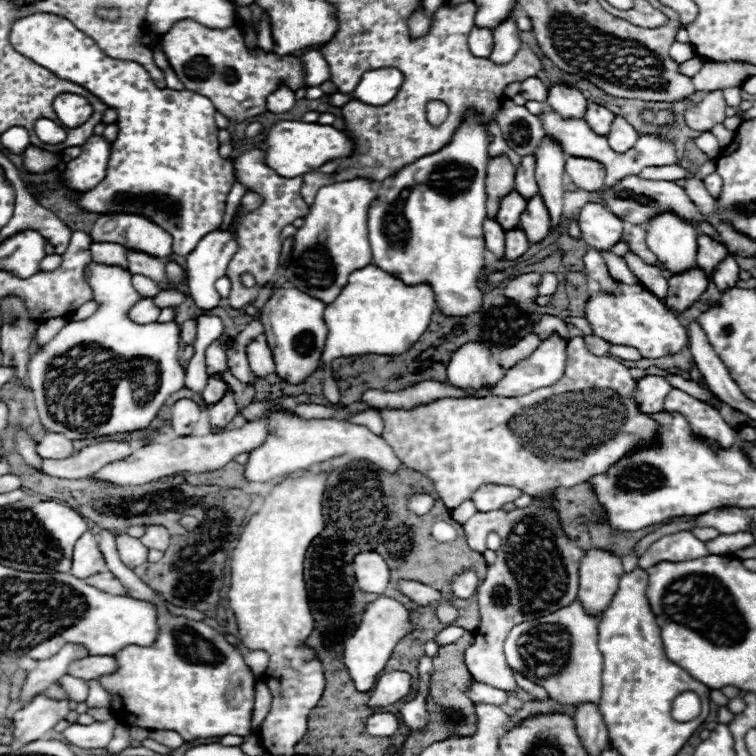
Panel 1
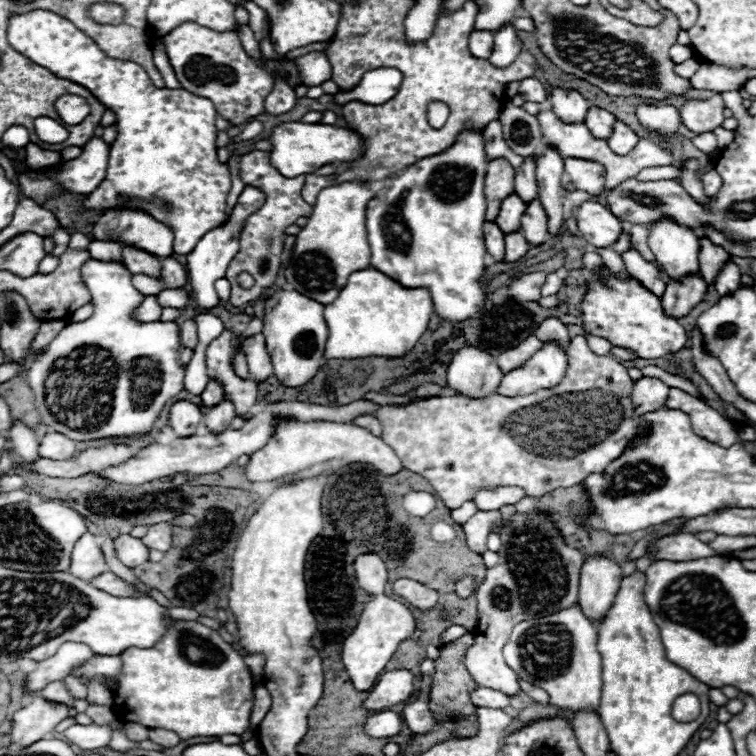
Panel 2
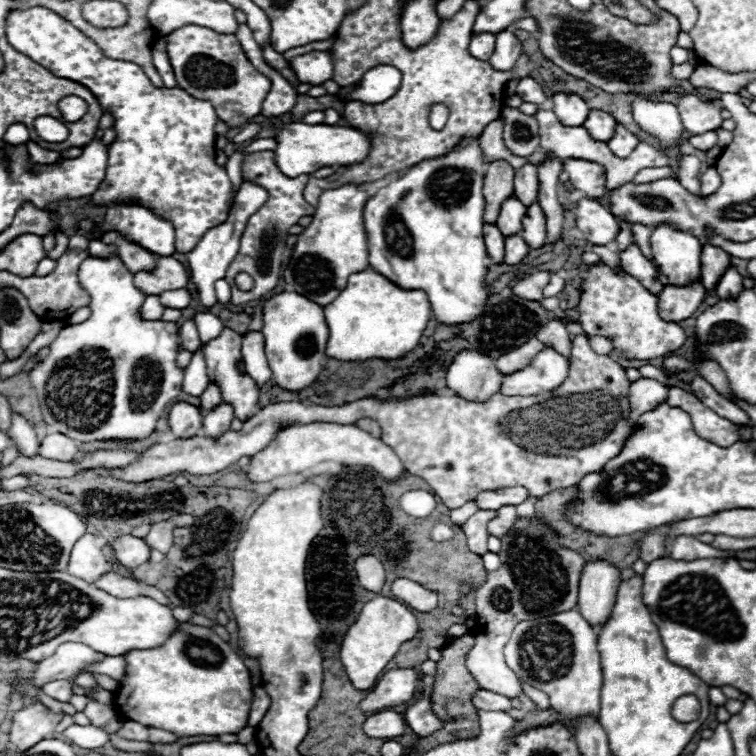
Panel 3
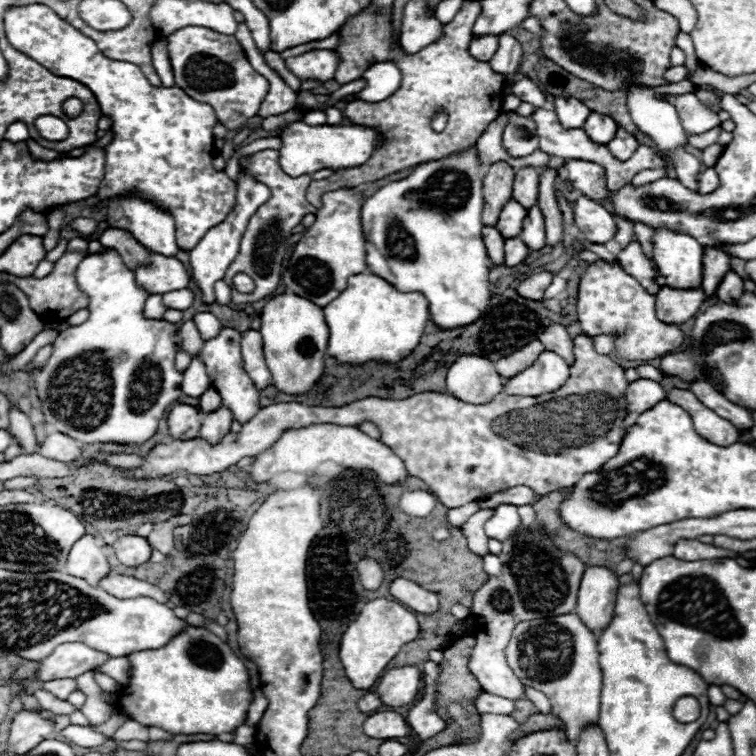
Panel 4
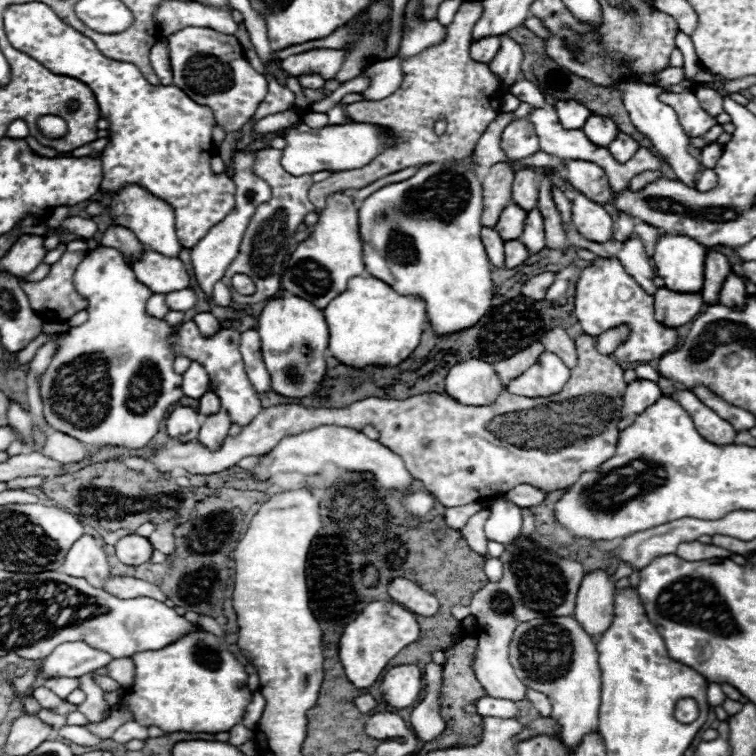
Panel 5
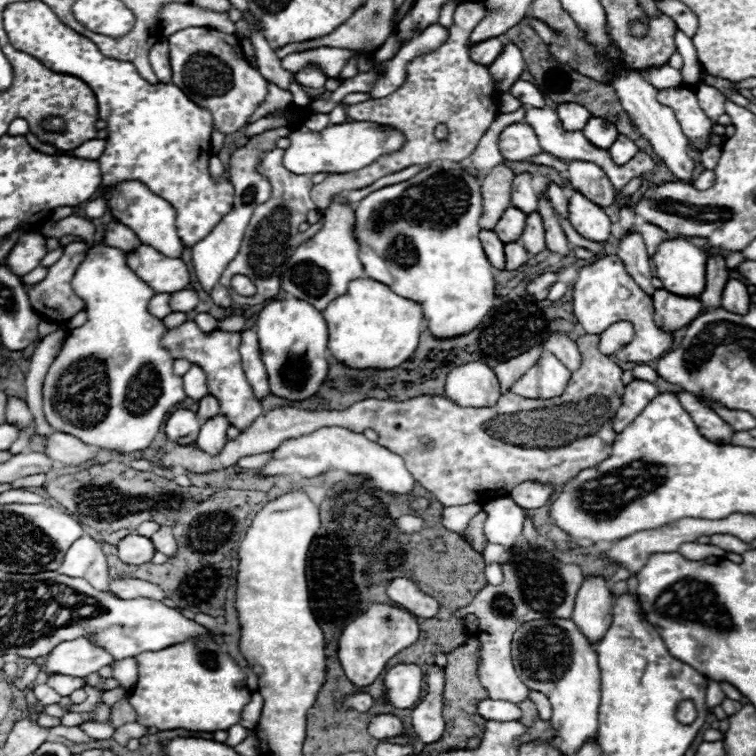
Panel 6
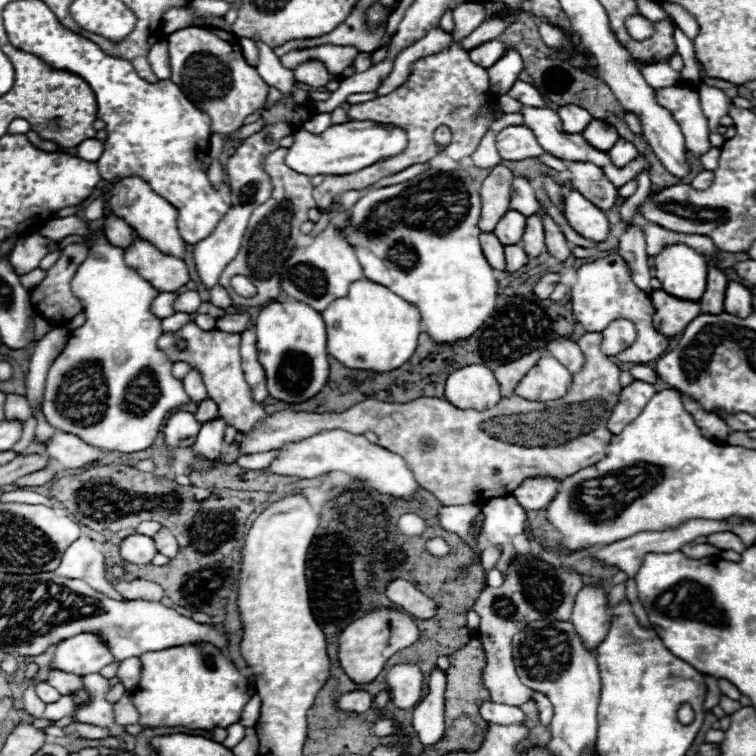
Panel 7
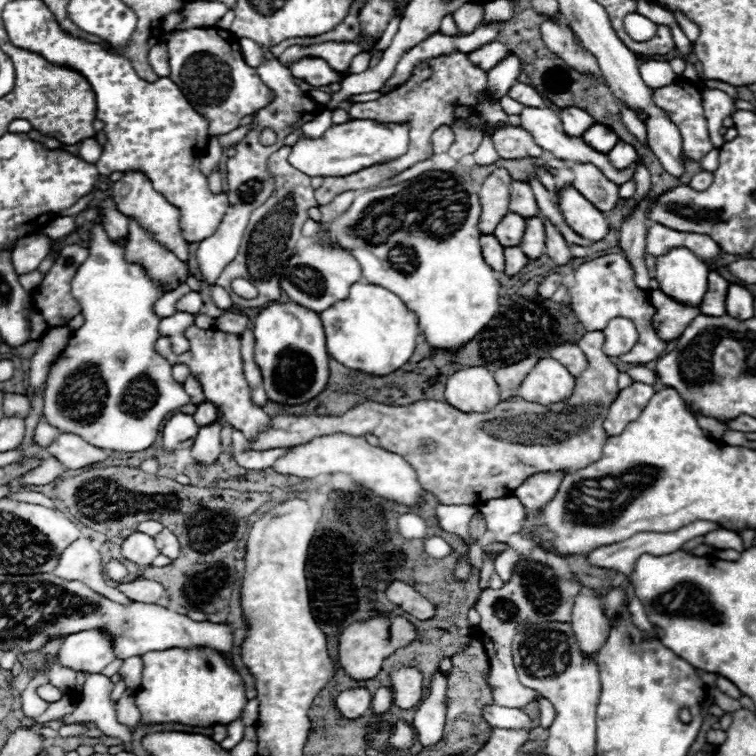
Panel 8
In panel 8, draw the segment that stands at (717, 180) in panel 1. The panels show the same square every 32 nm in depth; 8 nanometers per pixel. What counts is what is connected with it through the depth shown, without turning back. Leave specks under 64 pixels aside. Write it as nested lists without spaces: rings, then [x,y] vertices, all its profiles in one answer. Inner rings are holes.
[[[700,172],[700,174],[696,174],[692,180],[690,180],[690,188],[694,188],[694,190],[706,190],[710,184],[712,184],[712,172]]]

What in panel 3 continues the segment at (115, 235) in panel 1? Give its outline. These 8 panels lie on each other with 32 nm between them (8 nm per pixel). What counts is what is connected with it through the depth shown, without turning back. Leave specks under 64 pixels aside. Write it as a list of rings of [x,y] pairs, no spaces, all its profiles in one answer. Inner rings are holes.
[[[112,204],[102,220],[102,226],[94,232],[100,238],[108,230],[122,232],[158,256],[172,256],[176,252],[172,222],[156,216],[150,208],[140,204]]]

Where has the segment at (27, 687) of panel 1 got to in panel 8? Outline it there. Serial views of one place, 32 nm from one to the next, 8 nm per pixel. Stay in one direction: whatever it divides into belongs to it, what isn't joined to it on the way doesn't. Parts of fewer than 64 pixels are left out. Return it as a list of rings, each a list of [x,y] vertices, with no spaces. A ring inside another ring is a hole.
[[[100,628],[70,634],[60,646],[60,662],[76,672],[102,672],[114,658],[112,636]]]

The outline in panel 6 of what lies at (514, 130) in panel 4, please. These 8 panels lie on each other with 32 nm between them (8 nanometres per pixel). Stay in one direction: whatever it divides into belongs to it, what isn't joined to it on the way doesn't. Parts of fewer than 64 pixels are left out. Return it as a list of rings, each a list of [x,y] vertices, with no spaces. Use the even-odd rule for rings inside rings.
[[[526,122],[510,124],[508,128],[504,128],[498,136],[498,148],[504,160],[514,160],[514,162],[532,158],[542,152],[534,130]]]

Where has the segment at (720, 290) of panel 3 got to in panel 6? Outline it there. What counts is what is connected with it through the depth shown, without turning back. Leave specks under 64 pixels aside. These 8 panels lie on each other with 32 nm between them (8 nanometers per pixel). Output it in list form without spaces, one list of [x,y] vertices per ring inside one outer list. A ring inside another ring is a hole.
[[[730,278],[724,286],[724,292],[722,292],[722,306],[730,312],[738,312],[738,314],[746,314],[748,308],[750,308],[750,292],[748,288],[736,280],[736,278]]]

